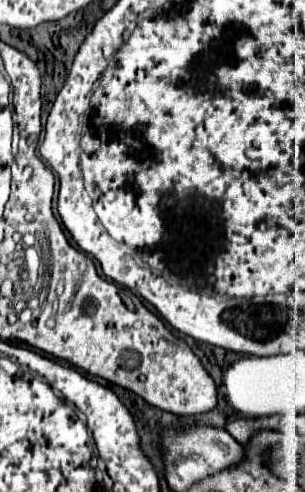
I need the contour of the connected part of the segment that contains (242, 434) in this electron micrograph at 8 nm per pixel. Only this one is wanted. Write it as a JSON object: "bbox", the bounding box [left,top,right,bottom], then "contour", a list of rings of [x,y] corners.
{"bbox":[224,417,270,443],"contour":[[[236,417],[234,421],[226,423],[224,427],[238,443],[246,443],[252,433],[260,429],[270,429],[270,417],[256,417],[256,419],[246,419],[246,417]]]}

